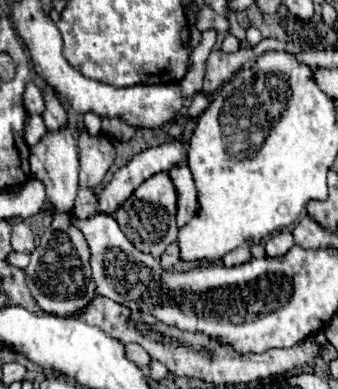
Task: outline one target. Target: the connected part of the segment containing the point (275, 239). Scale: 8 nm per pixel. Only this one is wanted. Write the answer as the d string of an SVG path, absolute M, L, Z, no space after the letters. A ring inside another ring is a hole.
M286 228L286 230L280 230L276 234L272 234L268 240L266 240L266 254L272 256L272 258L280 258L284 256L292 246L294 246L294 236L292 232Z

